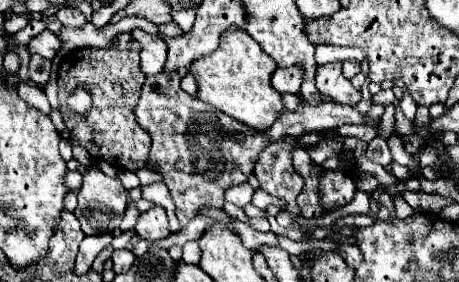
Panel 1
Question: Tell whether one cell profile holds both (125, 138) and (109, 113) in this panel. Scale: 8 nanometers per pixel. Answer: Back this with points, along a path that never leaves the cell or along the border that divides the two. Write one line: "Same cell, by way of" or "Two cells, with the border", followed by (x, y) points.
Same cell, by way of (118, 117)

